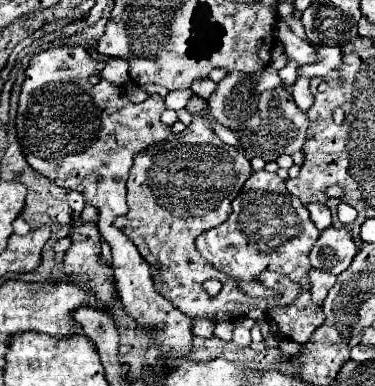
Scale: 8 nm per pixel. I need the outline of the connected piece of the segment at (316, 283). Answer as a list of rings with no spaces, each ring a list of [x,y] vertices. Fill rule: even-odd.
[[[311,270],[309,272],[311,278],[311,294],[313,294],[313,302],[323,304],[329,288],[335,284],[335,276],[329,272],[321,272],[321,270]]]

